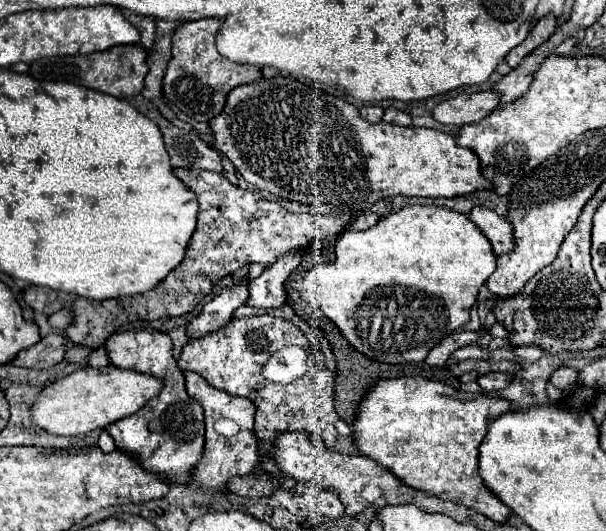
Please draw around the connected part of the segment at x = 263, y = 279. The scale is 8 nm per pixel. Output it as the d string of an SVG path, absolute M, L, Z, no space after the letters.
M288 252L286 256L280 256L274 264L266 266L264 272L250 282L250 298L246 304L252 304L256 308L282 306L286 302L284 280L300 264L300 260L302 260L300 252Z

